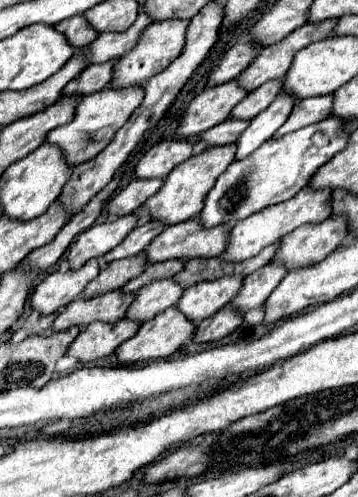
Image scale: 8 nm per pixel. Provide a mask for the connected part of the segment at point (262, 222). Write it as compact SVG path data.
M305 186L291 200L285 200L283 204L277 204L275 208L265 208L263 212L255 212L255 216L247 216L245 220L239 220L239 224L235 224L233 230L229 232L229 244L223 254L223 260L239 262L239 260L253 258L265 246L275 244L279 238L293 232L295 228L309 222L323 222L327 216L331 216L331 188L315 190L311 186Z

